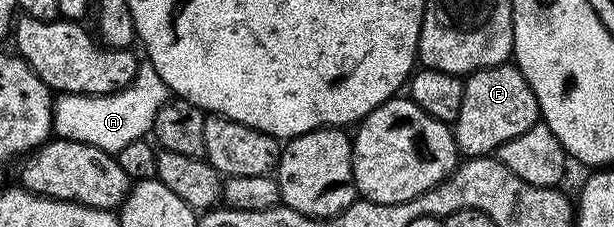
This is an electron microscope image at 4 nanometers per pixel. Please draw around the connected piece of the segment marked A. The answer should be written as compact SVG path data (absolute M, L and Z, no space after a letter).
M148 60L137 68L131 86L113 95L86 96L84 93L60 93L54 99L53 131L64 140L93 145L116 155L131 142L144 139L153 129L155 116L171 98L169 87Z

